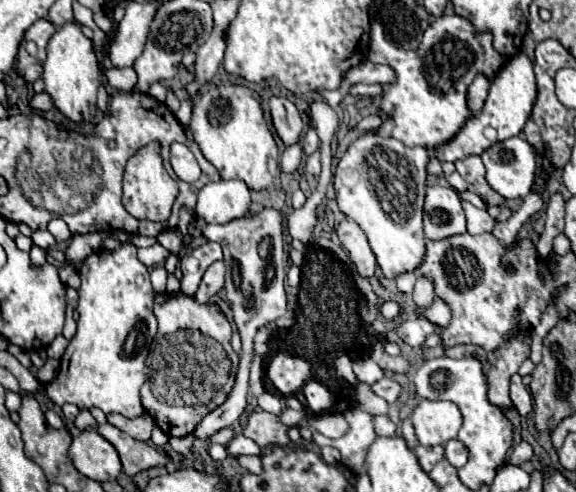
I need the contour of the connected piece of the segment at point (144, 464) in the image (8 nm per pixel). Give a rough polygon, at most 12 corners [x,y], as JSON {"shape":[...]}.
{"shape":[[105,422],[95,428],[119,452],[123,472],[163,466],[153,446],[139,442]]}

